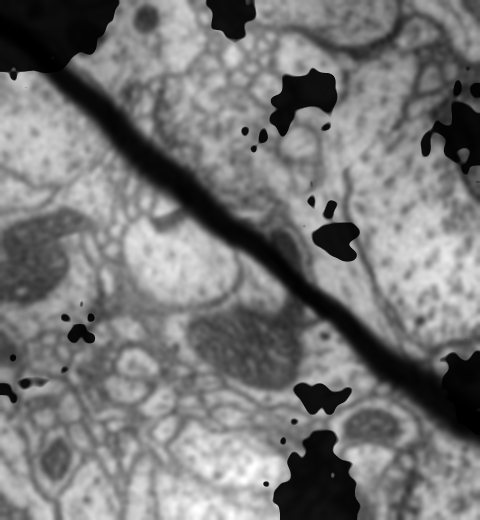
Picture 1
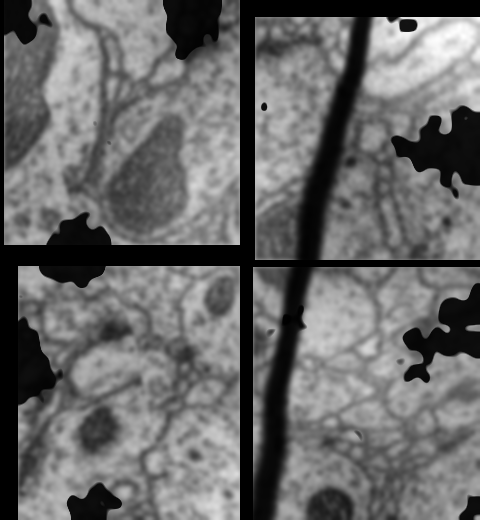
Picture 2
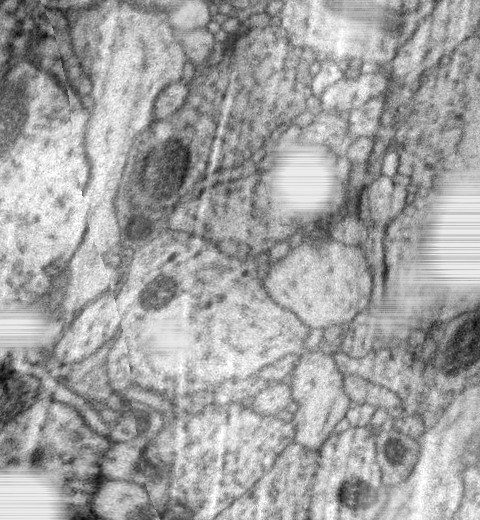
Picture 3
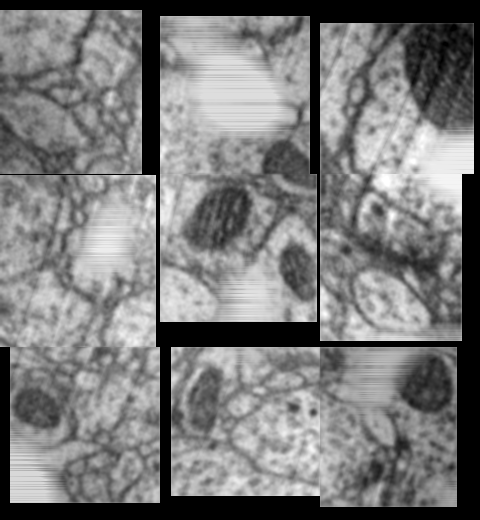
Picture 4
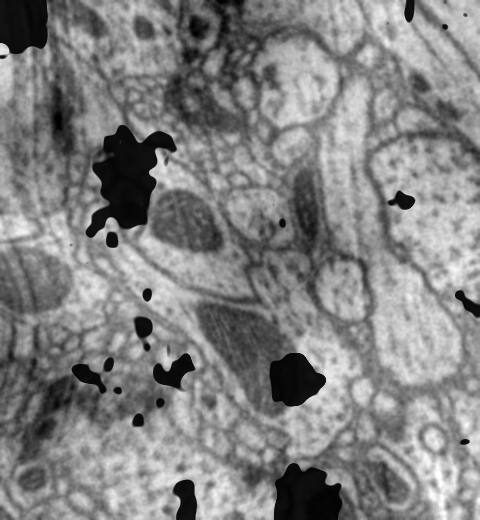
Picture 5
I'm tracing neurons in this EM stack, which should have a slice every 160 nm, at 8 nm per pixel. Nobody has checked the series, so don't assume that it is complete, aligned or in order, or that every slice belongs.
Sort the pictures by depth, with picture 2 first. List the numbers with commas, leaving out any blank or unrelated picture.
2, 4, 3, 1, 5

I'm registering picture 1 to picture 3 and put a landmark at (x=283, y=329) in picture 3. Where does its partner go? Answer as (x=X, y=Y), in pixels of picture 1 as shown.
(x=215, y=340)

